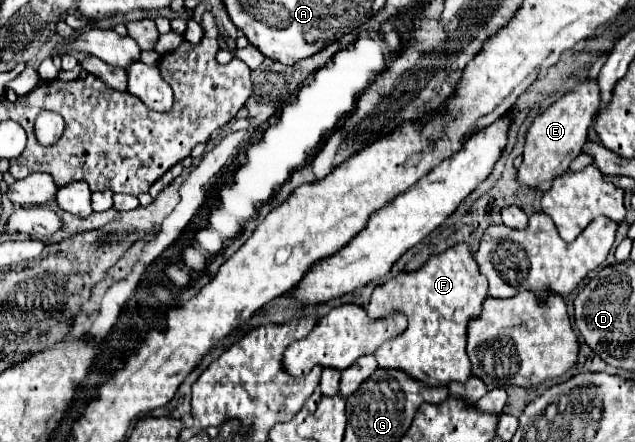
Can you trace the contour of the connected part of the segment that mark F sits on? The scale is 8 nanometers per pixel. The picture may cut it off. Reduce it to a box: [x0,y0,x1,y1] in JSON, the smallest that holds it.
[365,243,487,385]

